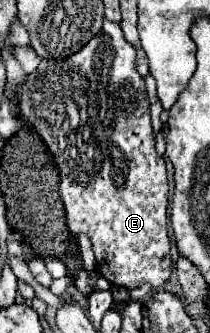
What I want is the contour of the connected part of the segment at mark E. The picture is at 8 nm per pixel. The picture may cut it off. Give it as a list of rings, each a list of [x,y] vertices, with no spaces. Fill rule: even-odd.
[[[104,19],[102,29],[98,35],[94,35],[80,51],[72,53],[70,57],[64,59],[42,59],[38,69],[34,73],[30,73],[22,85],[22,97],[20,97],[20,111],[24,121],[28,121],[36,133],[40,133],[40,137],[44,137],[44,143],[48,145],[50,153],[54,155],[54,161],[58,165],[60,171],[60,197],[64,201],[64,209],[66,209],[66,219],[68,219],[68,227],[74,235],[78,233],[86,233],[92,241],[92,251],[96,255],[96,269],[98,273],[108,279],[108,283],[116,285],[116,287],[124,287],[124,289],[134,289],[142,283],[152,283],[154,289],[162,287],[168,277],[170,277],[170,269],[172,269],[172,261],[170,261],[170,239],[168,239],[168,225],[166,225],[166,207],[168,207],[168,177],[166,177],[166,163],[164,157],[160,157],[154,149],[154,131],[152,131],[152,123],[150,123],[150,113],[148,113],[148,101],[146,101],[146,87],[144,87],[144,79],[138,75],[136,71],[136,51],[132,49],[132,45],[124,39],[124,33],[120,29],[120,23],[108,21]]]

